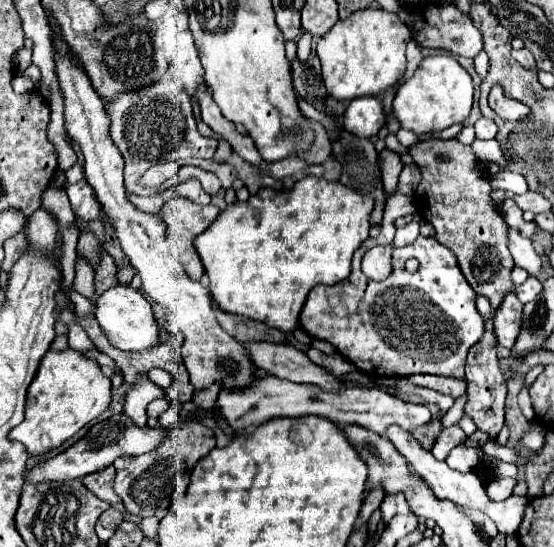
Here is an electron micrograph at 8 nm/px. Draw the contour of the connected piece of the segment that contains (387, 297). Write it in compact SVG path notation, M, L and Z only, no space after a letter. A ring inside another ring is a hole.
M391 195L385 205L385 215L381 223L379 237L369 237L361 243L353 257L351 275L337 285L315 285L305 301L305 307L299 317L299 325L315 339L329 341L347 361L351 361L359 371L377 375L377 377L407 377L415 373L443 375L443 377L463 377L465 375L465 357L471 345L479 341L483 335L483 317L475 307L475 291L467 285L463 277L457 257L439 245L435 239L417 237L413 243L405 247L393 247L393 271L385 281L373 281L361 271L361 257L375 245L391 245L395 237L395 219L403 215L413 214L415 198L407 195ZM415 257L419 261L419 269L413 273L405 271L405 261Z

